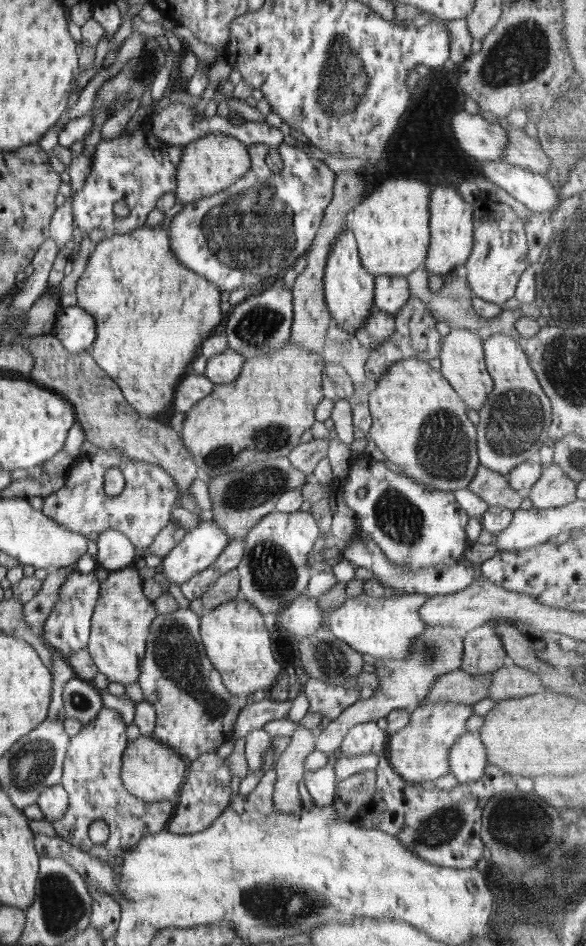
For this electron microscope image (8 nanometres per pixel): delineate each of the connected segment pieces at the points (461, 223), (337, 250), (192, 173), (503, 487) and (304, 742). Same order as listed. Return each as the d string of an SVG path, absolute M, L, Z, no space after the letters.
M438 186L430 196L429 211L430 246L424 266L427 272L447 276L462 268L472 253L473 204L465 202L456 188Z
M346 226L331 249L324 270L324 296L329 313L338 327L344 330L350 328L354 333L364 328L368 316L372 314L372 306L375 306L375 277L362 266L354 233Z
M220 132L206 134L184 145L181 158L175 175L175 192L177 200L184 204L223 192L249 172L251 163L246 146L236 138Z
M482 465L478 466L472 482L466 487L487 502L488 506L506 507L513 511L520 508L524 498L524 493L510 487L505 475Z
M297 729L291 742L280 754L274 768L277 777L272 800L282 814L294 814L303 809L298 784L305 774L304 759L316 748L316 731Z

